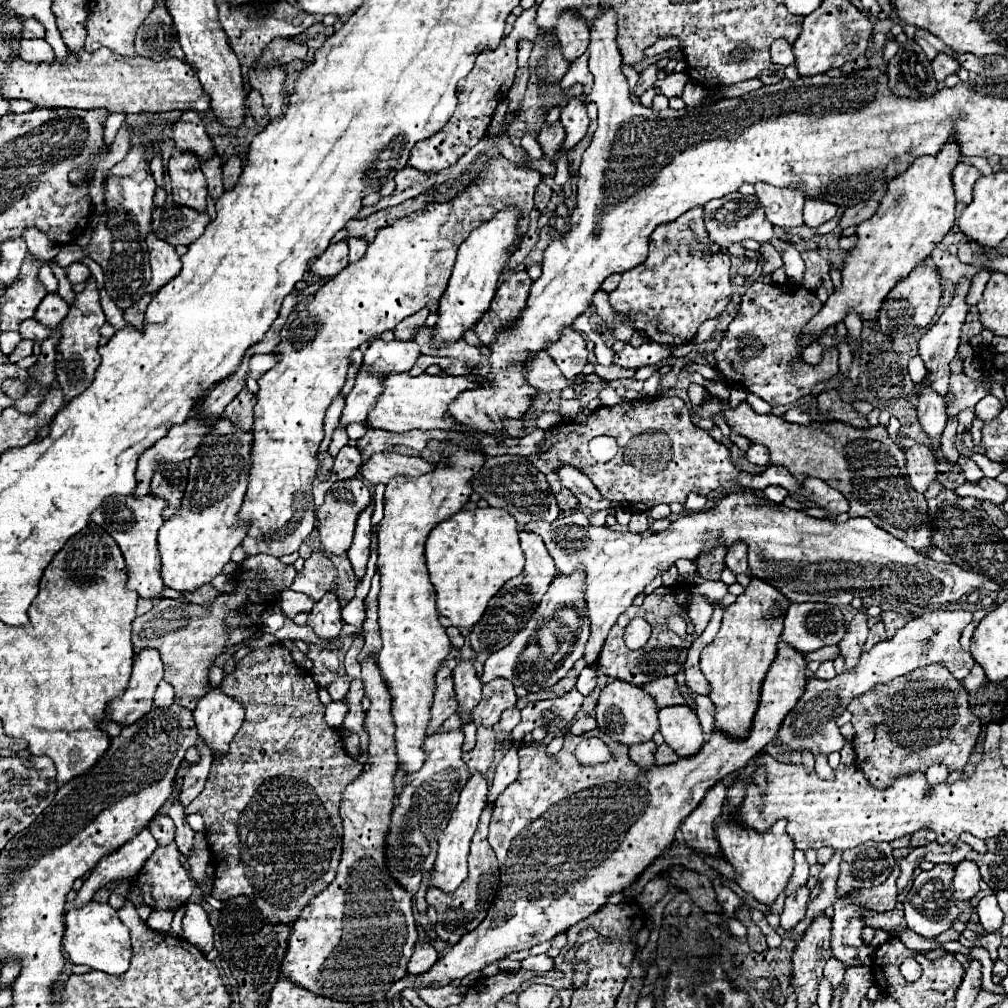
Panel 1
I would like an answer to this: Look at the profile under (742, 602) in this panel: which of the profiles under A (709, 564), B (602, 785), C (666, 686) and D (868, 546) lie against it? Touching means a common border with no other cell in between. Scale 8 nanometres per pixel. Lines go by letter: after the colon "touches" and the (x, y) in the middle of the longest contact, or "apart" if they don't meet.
A: apart
B: touches (758, 701)
C: apart
D: touches (774, 587)

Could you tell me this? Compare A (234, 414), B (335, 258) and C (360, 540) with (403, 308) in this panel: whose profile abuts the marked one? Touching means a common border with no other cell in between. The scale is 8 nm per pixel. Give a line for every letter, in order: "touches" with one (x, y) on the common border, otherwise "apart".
A: touches (252, 412)
B: touches (339, 271)
C: apart

